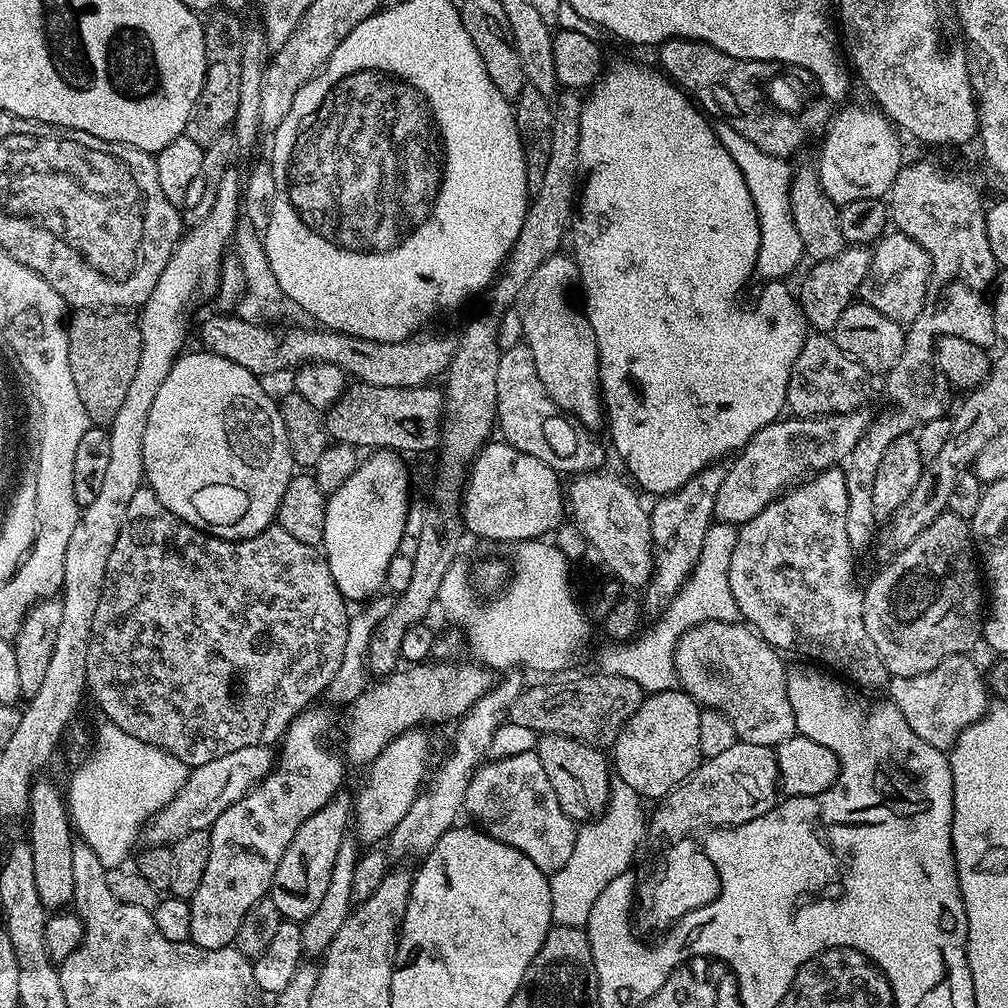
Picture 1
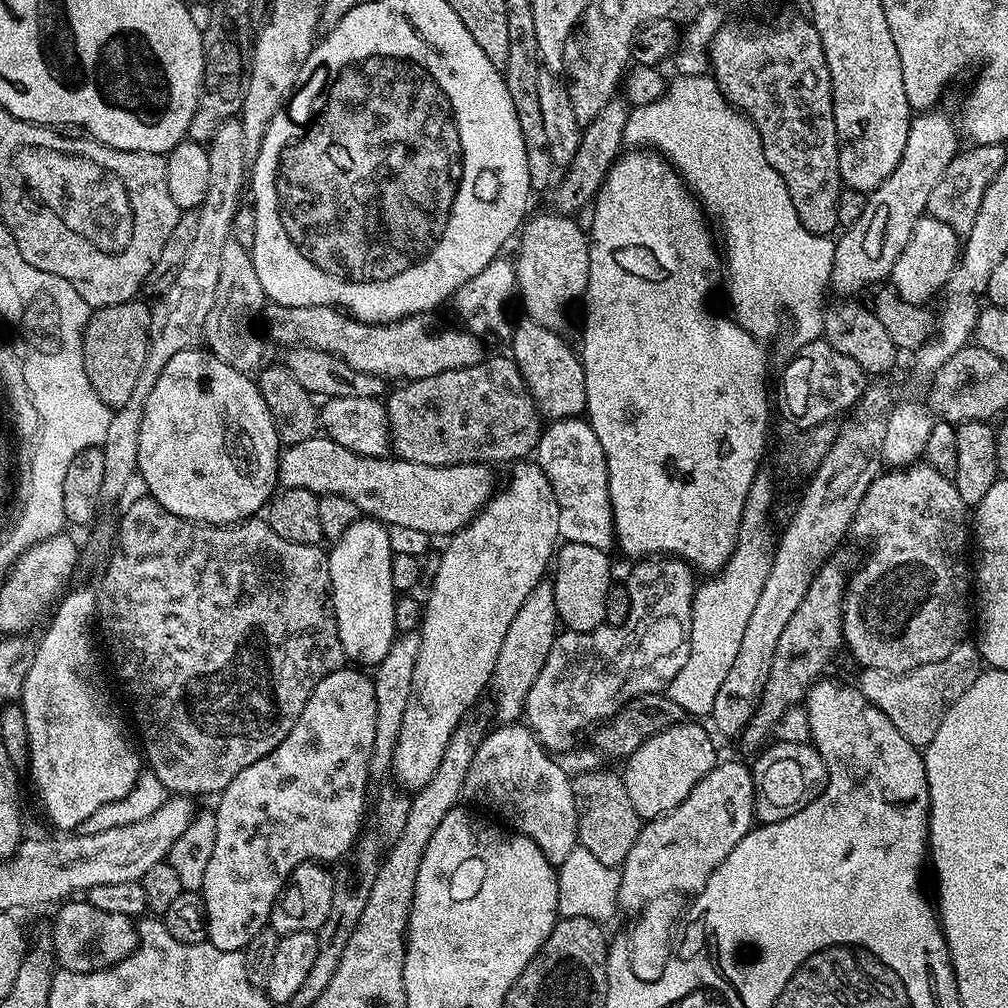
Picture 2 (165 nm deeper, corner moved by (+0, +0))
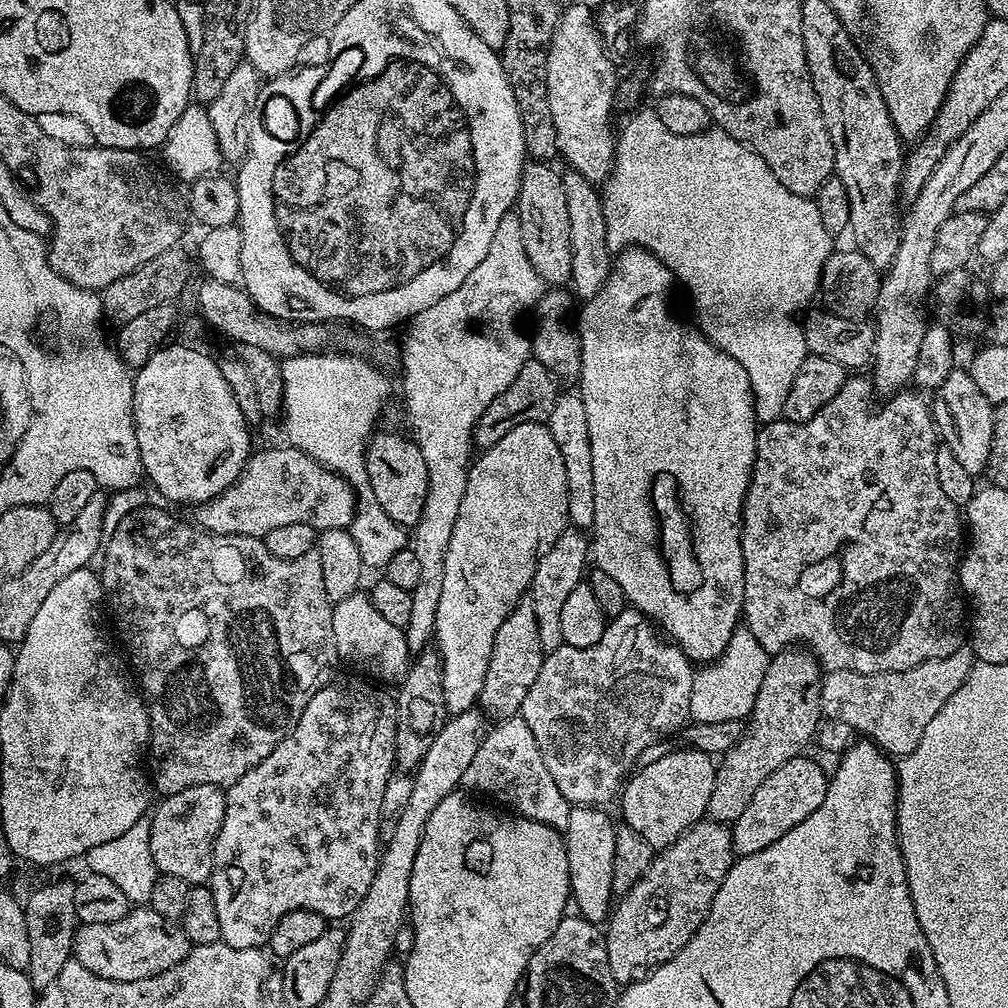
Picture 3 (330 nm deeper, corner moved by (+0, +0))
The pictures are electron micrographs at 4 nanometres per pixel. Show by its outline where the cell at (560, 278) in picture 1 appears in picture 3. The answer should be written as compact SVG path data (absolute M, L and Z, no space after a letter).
M532 160L525 163L520 179L520 192L516 196L514 211L520 217L522 226L522 246L526 246L526 258L530 258L530 266L538 270L540 279L548 286L564 286L571 281L570 272L570 214L566 210L566 190L564 177L552 169L551 163L543 160Z

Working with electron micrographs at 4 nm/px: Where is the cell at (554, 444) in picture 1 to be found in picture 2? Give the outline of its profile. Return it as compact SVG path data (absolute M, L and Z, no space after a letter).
M527 318L515 321L510 332L512 361L518 366L526 382L528 392L536 403L536 409L545 421L565 420L571 416L579 417L587 409L586 374L584 364L575 351L568 349L565 337L558 332L551 332L546 326Z

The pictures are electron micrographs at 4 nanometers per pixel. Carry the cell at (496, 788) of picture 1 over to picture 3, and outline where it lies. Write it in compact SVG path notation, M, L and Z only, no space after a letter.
M519 714L493 723L485 731L474 759L466 766L462 784L465 789L469 788L469 793L481 792L527 820L542 822L557 830L568 826L569 802L562 798L562 790L558 790L554 778L550 778L550 770L546 770L546 762L542 762L542 750L538 750L538 742L534 742L534 733Z

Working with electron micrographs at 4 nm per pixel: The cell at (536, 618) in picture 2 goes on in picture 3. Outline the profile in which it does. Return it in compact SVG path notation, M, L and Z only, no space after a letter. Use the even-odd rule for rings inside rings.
M567 527L564 533L545 548L538 566L534 570L530 599L534 606L534 618L538 624L538 638L545 653L558 650L564 643L562 638L562 606L570 590L582 583L586 576L586 569L590 564L590 540L581 529ZM588 564L588 565L587 565ZM585 567L585 568L584 568Z

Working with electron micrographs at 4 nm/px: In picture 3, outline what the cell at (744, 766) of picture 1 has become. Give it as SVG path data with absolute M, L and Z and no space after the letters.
M711 818L701 820L669 848L653 855L643 880L615 901L606 921L606 954L617 985L627 985L639 968L648 970L666 963L690 942L707 918L714 894L732 869L733 859L731 827Z

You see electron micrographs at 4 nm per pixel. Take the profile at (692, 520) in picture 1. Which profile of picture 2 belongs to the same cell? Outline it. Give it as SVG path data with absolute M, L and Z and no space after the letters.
M662 556L640 558L626 579L630 614L626 622L601 626L593 632L561 631L546 666L542 666L530 694L526 694L523 719L549 753L577 747L583 728L612 719L625 704L640 696L663 693L686 666L690 654L692 599L697 577L685 560Z

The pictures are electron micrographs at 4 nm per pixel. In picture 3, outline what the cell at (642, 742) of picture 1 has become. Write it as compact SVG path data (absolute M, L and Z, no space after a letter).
M684 746L681 749L681 752L673 750L665 754L664 757L659 758L658 762L653 762L650 766L636 768L623 785L622 795L619 797L620 808L624 811L623 823L632 828L634 834L641 836L653 850L669 848L682 833L705 819L710 793L714 790L716 764L713 757L699 752L697 748Z

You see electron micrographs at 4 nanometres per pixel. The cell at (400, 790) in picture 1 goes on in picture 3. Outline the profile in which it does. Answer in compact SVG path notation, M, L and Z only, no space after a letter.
M527 420L522 426L514 426L510 434L502 434L494 446L483 449L473 459L466 478L466 494L462 494L462 506L458 506L458 519L454 522L454 534L450 534L450 546L446 550L446 575L442 578L442 598L438 598L436 611L436 631L434 648L440 654L442 662L442 694L444 706L449 713L471 712L482 694L482 682L486 682L486 666L490 666L490 650L494 650L494 638L498 635L498 626L506 622L510 610L514 610L517 602L525 599L532 587L534 570L538 566L545 548L549 548L558 539L568 523L568 487L566 486L566 462L562 462L562 450L558 450L558 442L550 434L547 423L535 424Z

